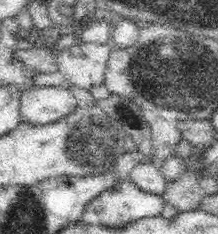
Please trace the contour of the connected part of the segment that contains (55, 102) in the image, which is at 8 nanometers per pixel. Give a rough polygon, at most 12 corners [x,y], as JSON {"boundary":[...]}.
{"boundary":[[65,86],[19,92],[19,122],[42,126],[75,109]]}

